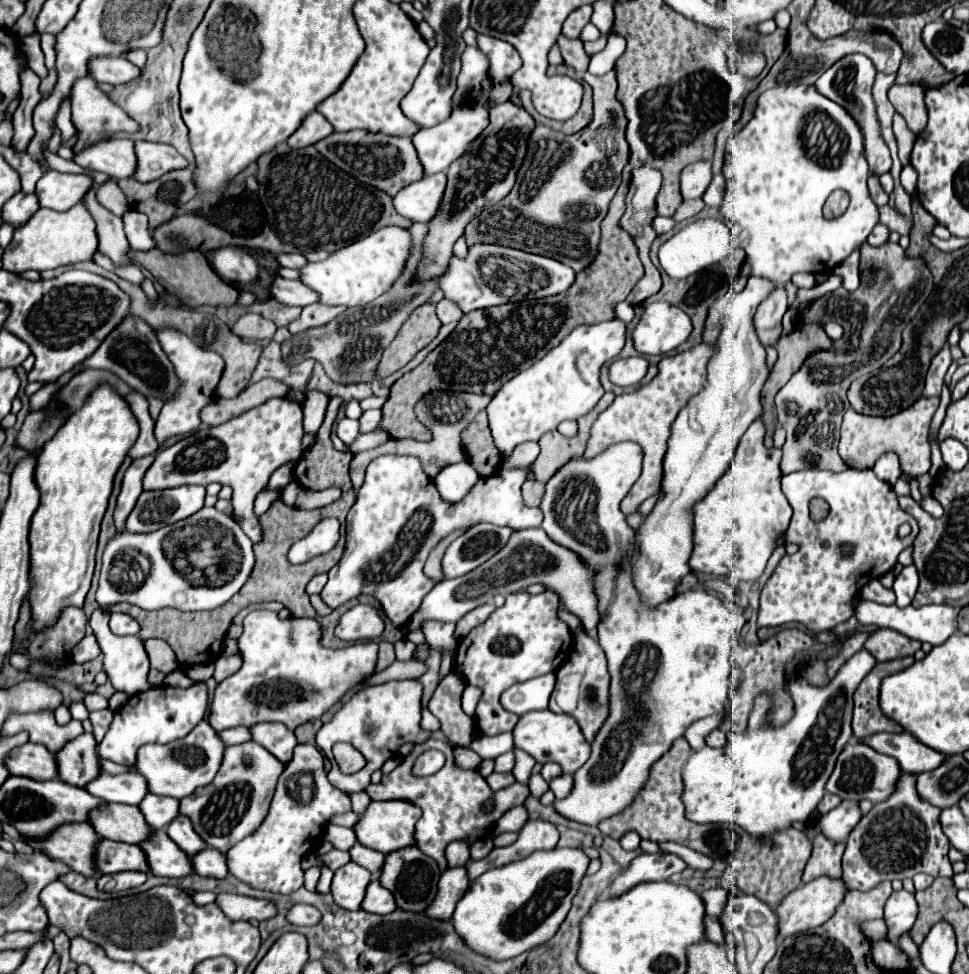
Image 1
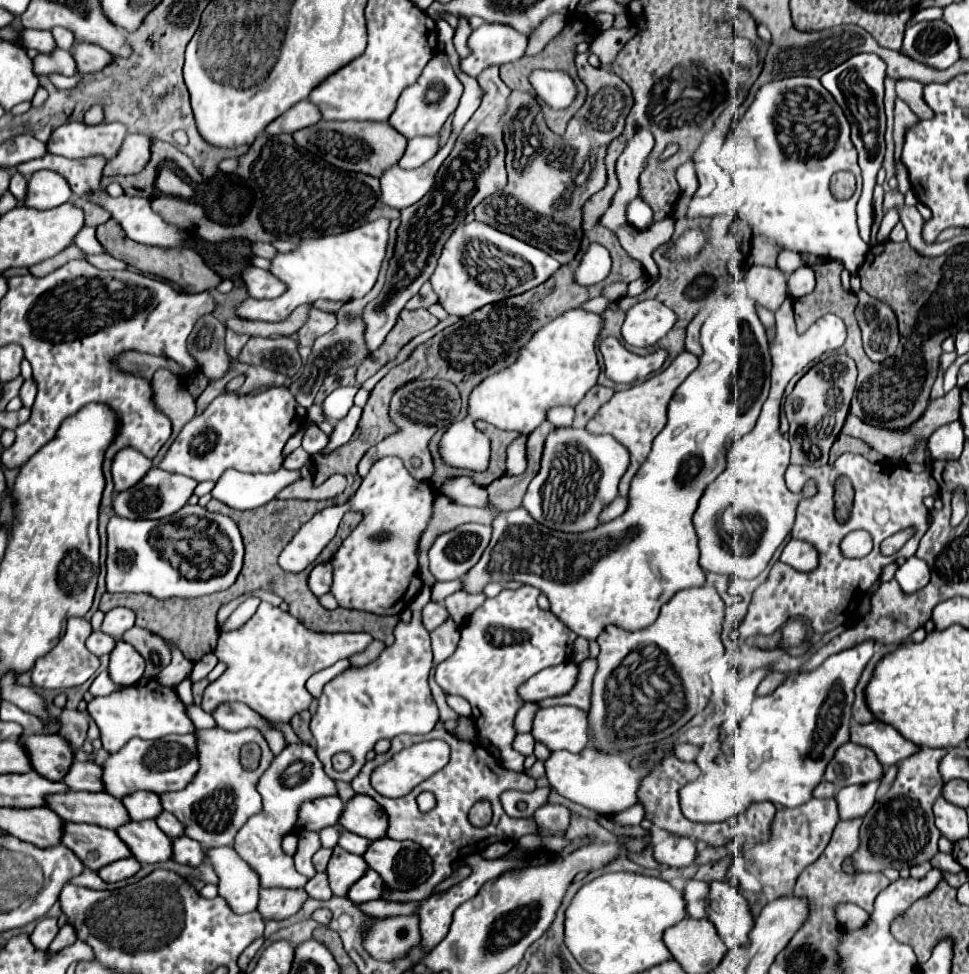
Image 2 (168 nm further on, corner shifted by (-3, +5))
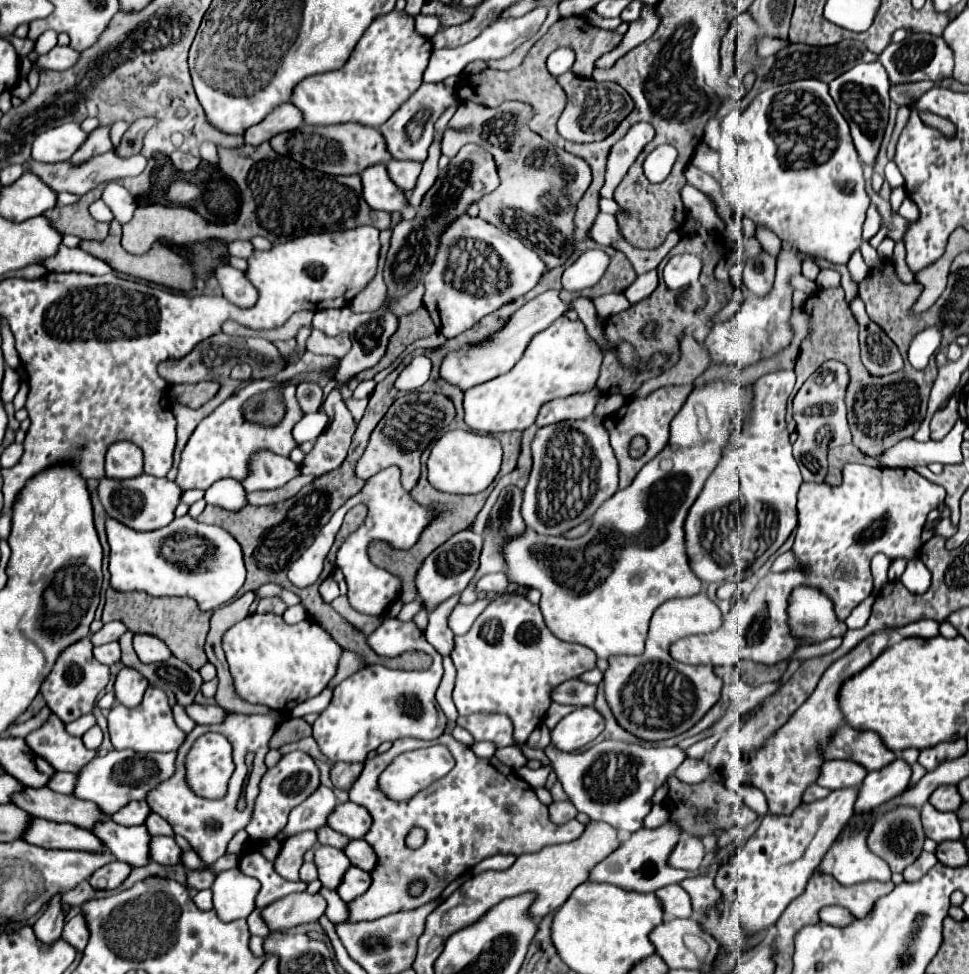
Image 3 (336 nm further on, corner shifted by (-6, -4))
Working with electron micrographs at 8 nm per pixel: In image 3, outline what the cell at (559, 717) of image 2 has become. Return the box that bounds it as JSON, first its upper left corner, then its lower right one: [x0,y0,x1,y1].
[552,707,604,751]

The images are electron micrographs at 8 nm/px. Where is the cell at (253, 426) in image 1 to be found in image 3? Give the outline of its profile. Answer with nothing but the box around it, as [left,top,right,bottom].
[176,379,302,489]

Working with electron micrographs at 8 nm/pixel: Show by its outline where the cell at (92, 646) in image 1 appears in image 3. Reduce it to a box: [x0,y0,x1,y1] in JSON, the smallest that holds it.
[94,641,120,665]

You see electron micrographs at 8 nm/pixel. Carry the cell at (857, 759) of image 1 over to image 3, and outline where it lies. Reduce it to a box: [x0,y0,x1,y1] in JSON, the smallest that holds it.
[816,761,866,791]

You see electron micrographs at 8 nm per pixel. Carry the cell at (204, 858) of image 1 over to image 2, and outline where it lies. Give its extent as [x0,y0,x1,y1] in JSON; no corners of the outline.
[173,836,207,866]

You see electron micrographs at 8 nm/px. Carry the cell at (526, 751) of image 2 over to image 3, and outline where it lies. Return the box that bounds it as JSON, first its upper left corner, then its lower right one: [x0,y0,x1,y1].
[496,747,526,769]

